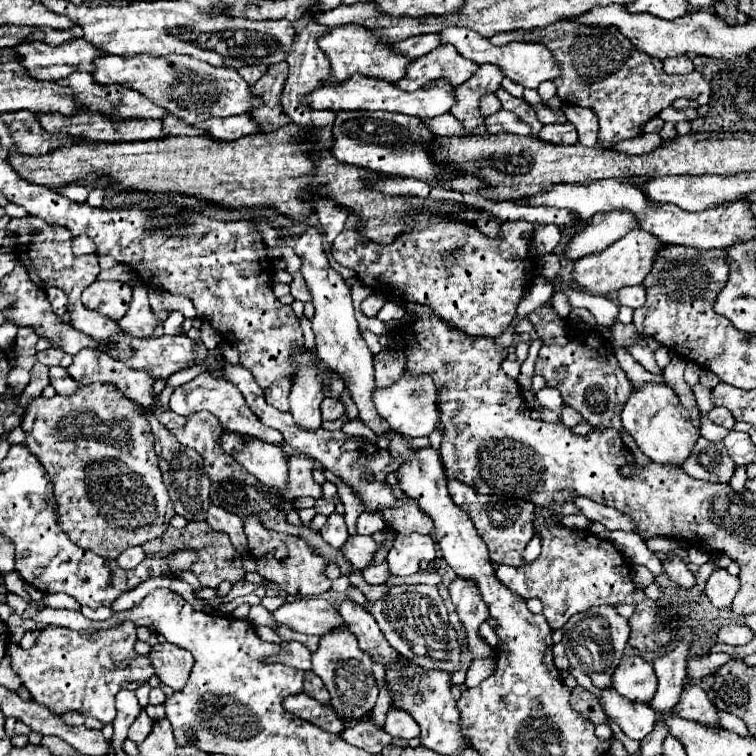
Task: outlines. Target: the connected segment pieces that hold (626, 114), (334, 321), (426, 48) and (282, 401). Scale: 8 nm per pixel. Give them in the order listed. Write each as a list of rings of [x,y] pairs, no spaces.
[[[575,21],[553,23],[545,29],[497,33],[489,39],[493,45],[507,45],[511,41],[543,43],[561,65],[561,77],[553,81],[557,85],[557,97],[567,105],[589,107],[599,119],[599,145],[611,149],[613,143],[643,135],[643,125],[657,117],[675,99],[695,99],[699,105],[709,101],[709,83],[701,73],[667,75],[659,59],[649,57],[635,49],[633,43],[613,27],[581,25]]]
[[[309,227],[305,235],[301,235],[295,243],[295,253],[301,257],[303,267],[303,279],[313,295],[313,307],[315,307],[315,317],[313,317],[313,331],[317,339],[317,353],[319,357],[327,363],[329,369],[333,369],[339,377],[343,377],[357,409],[359,409],[359,419],[377,435],[385,433],[395,433],[389,429],[389,423],[377,413],[373,405],[373,389],[375,389],[375,379],[373,379],[373,355],[367,349],[355,313],[353,313],[353,301],[349,287],[341,279],[339,273],[335,273],[329,263],[327,255],[323,251],[323,235],[319,233],[317,227]]]
[[[437,33],[409,37],[409,39],[399,41],[399,43],[393,45],[393,49],[397,49],[397,53],[405,53],[405,57],[409,57],[411,61],[427,55],[435,47],[439,47],[439,35]]]
[[[291,377],[275,381],[265,389],[267,403],[277,407],[279,411],[289,411],[289,389],[291,389]]]

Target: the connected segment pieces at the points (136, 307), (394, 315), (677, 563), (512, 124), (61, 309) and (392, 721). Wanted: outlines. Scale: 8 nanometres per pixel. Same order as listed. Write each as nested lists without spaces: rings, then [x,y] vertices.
[[[137,283],[133,285],[133,301],[127,311],[127,315],[119,321],[119,325],[133,337],[149,337],[153,329],[159,325],[159,319],[153,315],[149,301],[147,301],[147,289]]]
[[[387,301],[387,303],[379,309],[379,313],[377,313],[377,317],[379,317],[381,321],[391,321],[391,319],[397,319],[397,321],[399,321],[399,317],[403,317],[403,315],[405,315],[405,309],[403,309],[401,305],[393,303],[393,301]]]
[[[667,555],[667,557],[663,559],[663,565],[665,565],[665,573],[667,573],[677,585],[681,585],[681,587],[685,587],[685,589],[691,589],[691,587],[695,585],[695,577],[693,577],[693,573],[687,569],[687,563],[685,563],[681,557],[677,557],[677,555]]]
[[[501,109],[495,115],[489,115],[487,121],[487,131],[497,135],[497,133],[515,133],[515,135],[531,135],[531,127],[527,123],[523,123],[513,111],[505,111]]]
[[[49,287],[45,293],[47,293],[47,297],[49,297],[49,301],[51,301],[53,309],[55,309],[55,313],[61,317],[67,311],[67,295],[61,289],[57,289],[57,287]]]
[[[391,707],[387,717],[385,717],[385,725],[383,729],[391,735],[391,737],[401,737],[401,739],[413,739],[419,735],[419,725],[415,723],[415,719],[397,709],[397,707]]]

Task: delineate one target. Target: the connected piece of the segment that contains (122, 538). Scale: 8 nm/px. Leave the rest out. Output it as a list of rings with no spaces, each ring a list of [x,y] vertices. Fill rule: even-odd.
[[[81,385],[71,397],[55,395],[51,399],[33,399],[21,427],[27,433],[27,449],[41,461],[53,481],[57,525],[61,525],[61,531],[69,535],[75,545],[105,559],[117,559],[125,549],[143,545],[145,541],[157,539],[165,533],[175,511],[161,479],[149,421],[137,401],[131,401],[115,385]]]

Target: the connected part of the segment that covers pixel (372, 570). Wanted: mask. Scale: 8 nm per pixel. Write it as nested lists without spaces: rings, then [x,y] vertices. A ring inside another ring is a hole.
[[[385,563],[367,567],[367,569],[363,571],[363,579],[365,579],[369,585],[383,585],[383,583],[389,579],[389,573],[387,573]]]

